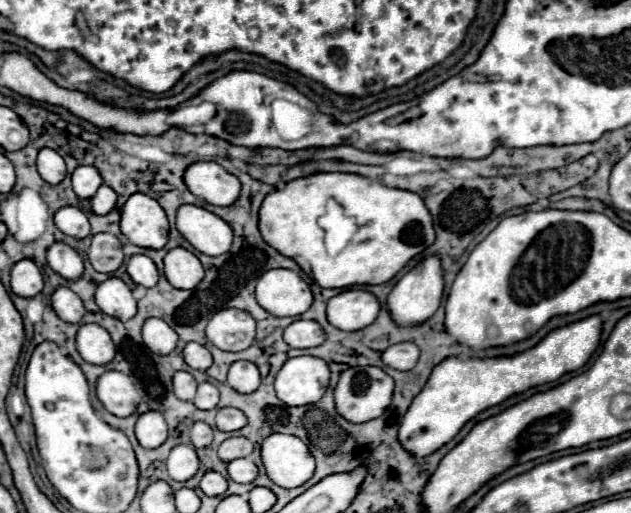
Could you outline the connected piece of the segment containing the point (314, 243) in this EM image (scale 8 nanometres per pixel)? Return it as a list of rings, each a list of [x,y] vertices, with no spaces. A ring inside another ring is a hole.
[[[311,174],[287,182],[281,190],[269,192],[259,208],[259,232],[263,240],[269,242],[269,246],[279,250],[287,258],[293,258],[301,266],[301,270],[323,288],[383,284],[391,280],[413,256],[421,254],[435,238],[431,214],[425,208],[419,194],[389,188],[379,184],[377,180],[359,174]],[[362,218],[367,218],[367,224],[362,223]]]

